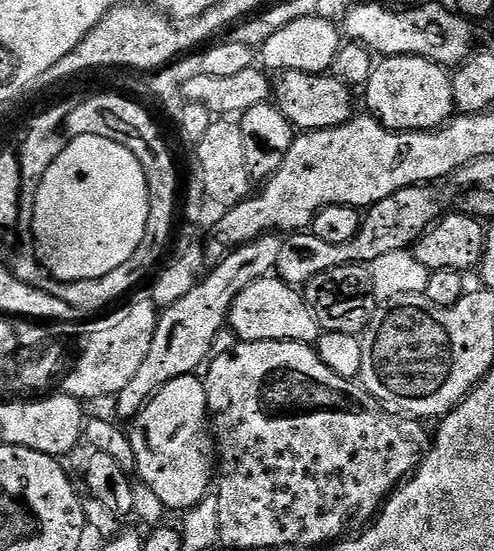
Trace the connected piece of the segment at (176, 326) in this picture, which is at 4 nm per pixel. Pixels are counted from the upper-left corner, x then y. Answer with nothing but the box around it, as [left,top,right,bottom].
[116,288,228,420]

